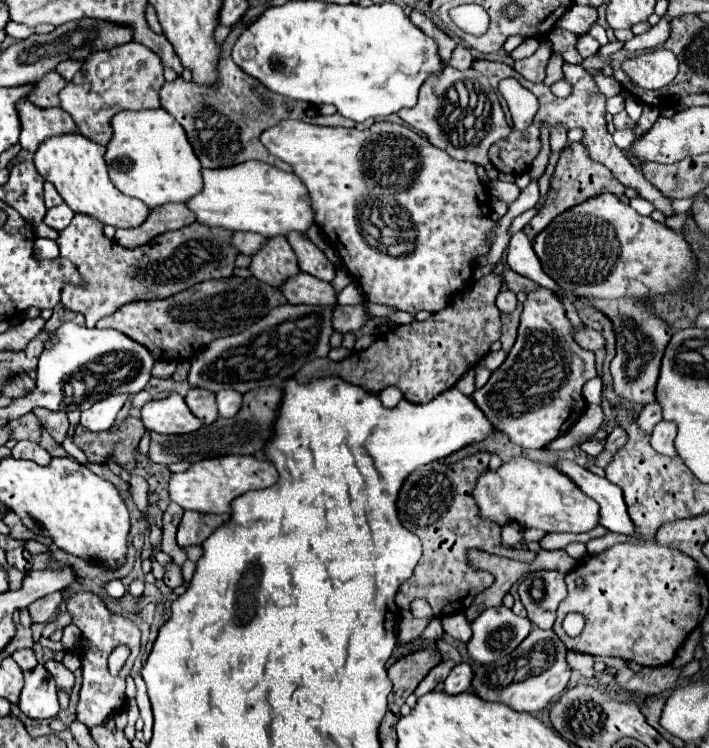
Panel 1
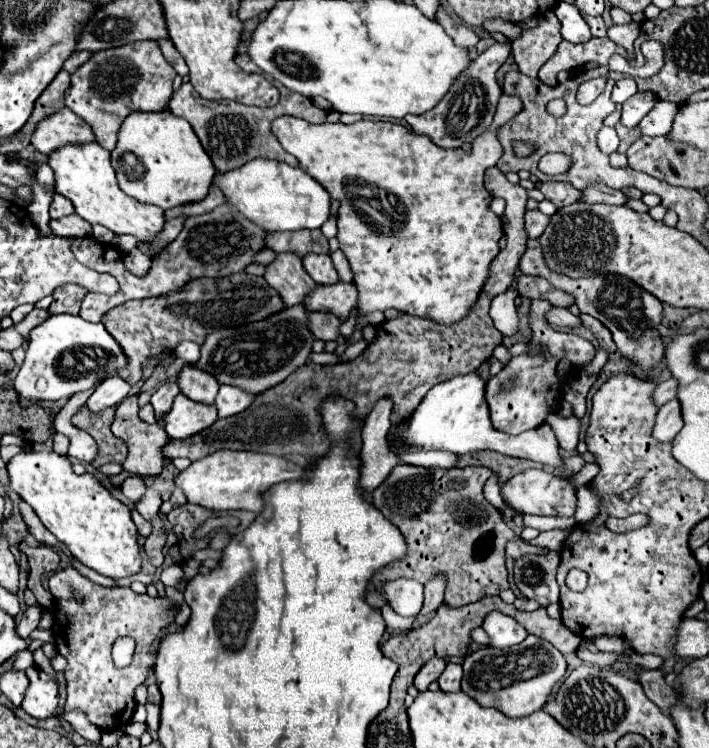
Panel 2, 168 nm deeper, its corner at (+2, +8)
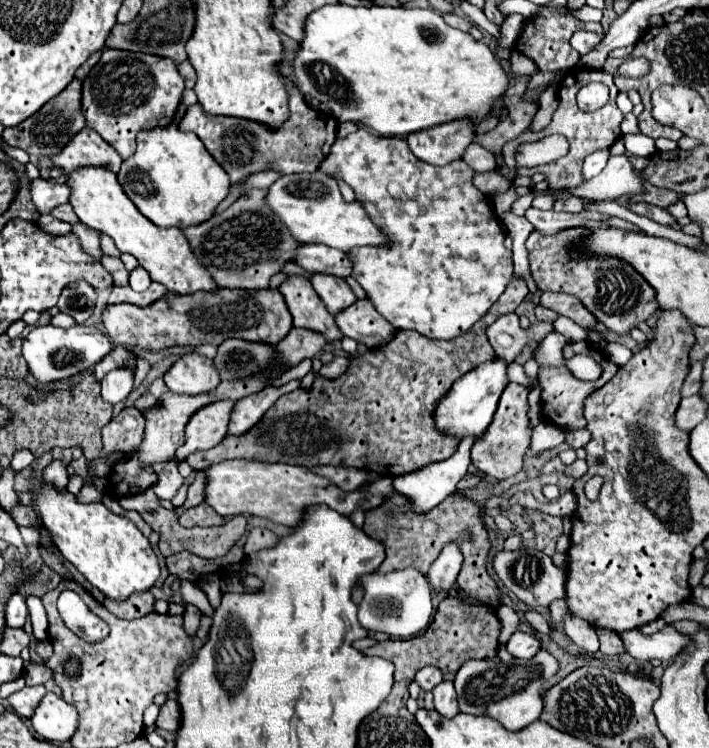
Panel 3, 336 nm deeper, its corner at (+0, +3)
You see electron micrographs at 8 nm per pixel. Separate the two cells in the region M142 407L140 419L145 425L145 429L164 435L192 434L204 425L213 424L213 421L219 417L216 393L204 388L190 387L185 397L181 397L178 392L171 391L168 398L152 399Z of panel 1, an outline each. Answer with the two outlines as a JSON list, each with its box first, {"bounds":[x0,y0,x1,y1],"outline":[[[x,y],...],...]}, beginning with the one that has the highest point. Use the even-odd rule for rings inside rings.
[{"bounds":[184,387,219,425],"outline":[[[190,387],[184,399],[194,416],[197,416],[204,425],[213,424],[219,417],[216,393],[204,388]]]},{"bounds":[140,391,204,435],"outline":[[[171,391],[168,398],[152,399],[142,407],[140,419],[150,432],[164,435],[192,434],[204,426],[178,392]]]}]

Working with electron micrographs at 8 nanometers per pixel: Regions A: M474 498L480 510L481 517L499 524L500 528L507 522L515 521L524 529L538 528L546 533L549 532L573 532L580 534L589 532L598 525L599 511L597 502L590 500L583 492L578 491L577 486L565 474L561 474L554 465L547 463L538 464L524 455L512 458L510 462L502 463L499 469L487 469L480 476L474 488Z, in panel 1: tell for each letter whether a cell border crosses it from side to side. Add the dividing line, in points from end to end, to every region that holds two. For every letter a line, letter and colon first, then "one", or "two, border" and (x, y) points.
A: one

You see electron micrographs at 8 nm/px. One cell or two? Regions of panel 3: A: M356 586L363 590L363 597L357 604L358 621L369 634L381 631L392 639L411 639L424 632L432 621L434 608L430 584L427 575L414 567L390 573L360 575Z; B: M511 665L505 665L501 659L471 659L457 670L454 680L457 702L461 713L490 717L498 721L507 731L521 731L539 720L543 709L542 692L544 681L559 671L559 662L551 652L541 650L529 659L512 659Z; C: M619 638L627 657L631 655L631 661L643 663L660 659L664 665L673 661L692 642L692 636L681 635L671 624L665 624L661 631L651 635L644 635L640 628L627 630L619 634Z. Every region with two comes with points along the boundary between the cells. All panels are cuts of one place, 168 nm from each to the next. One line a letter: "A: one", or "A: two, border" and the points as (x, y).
A: one
B: one
C: one

